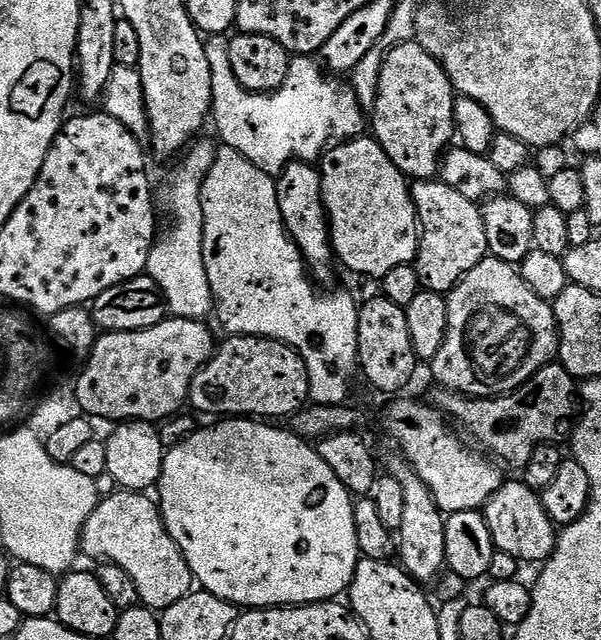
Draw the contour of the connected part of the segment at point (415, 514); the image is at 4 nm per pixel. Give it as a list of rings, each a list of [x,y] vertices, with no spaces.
[[[394,455],[386,465],[384,462],[383,469],[388,476],[399,479],[399,487],[403,487],[403,527],[396,534],[399,564],[418,583],[433,580],[436,582],[447,569],[445,564],[445,552],[447,551],[446,514],[441,512],[431,491],[421,482],[419,475],[404,457]]]

